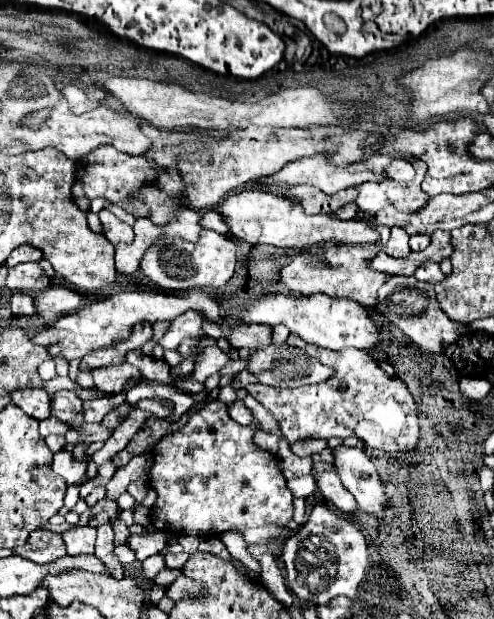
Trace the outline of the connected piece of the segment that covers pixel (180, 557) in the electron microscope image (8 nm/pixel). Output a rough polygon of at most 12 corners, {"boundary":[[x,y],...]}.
{"boundary":[[182,552],[176,555],[167,554],[166,566],[180,569],[189,555]]}

